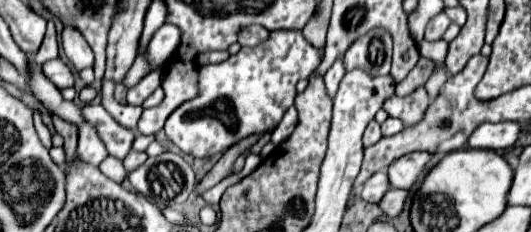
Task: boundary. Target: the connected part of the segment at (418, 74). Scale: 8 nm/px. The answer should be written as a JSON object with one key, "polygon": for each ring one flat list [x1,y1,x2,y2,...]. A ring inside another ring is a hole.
{"polygon":[[420,57,418,63,416,63,416,67,408,73,408,77,404,81,396,83,396,95,408,95,408,93,412,93,418,85,426,83,426,79,430,77,430,73,432,73,432,63,428,59,424,59,424,57]]}

